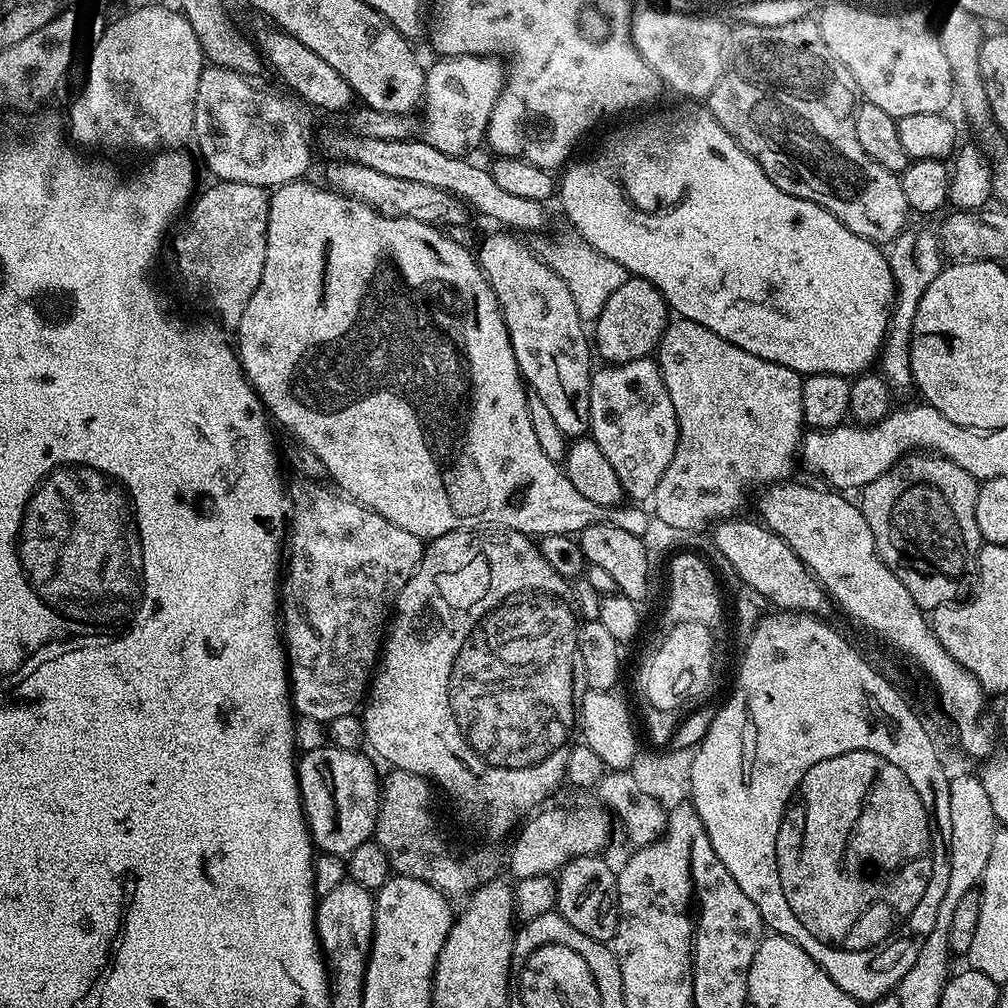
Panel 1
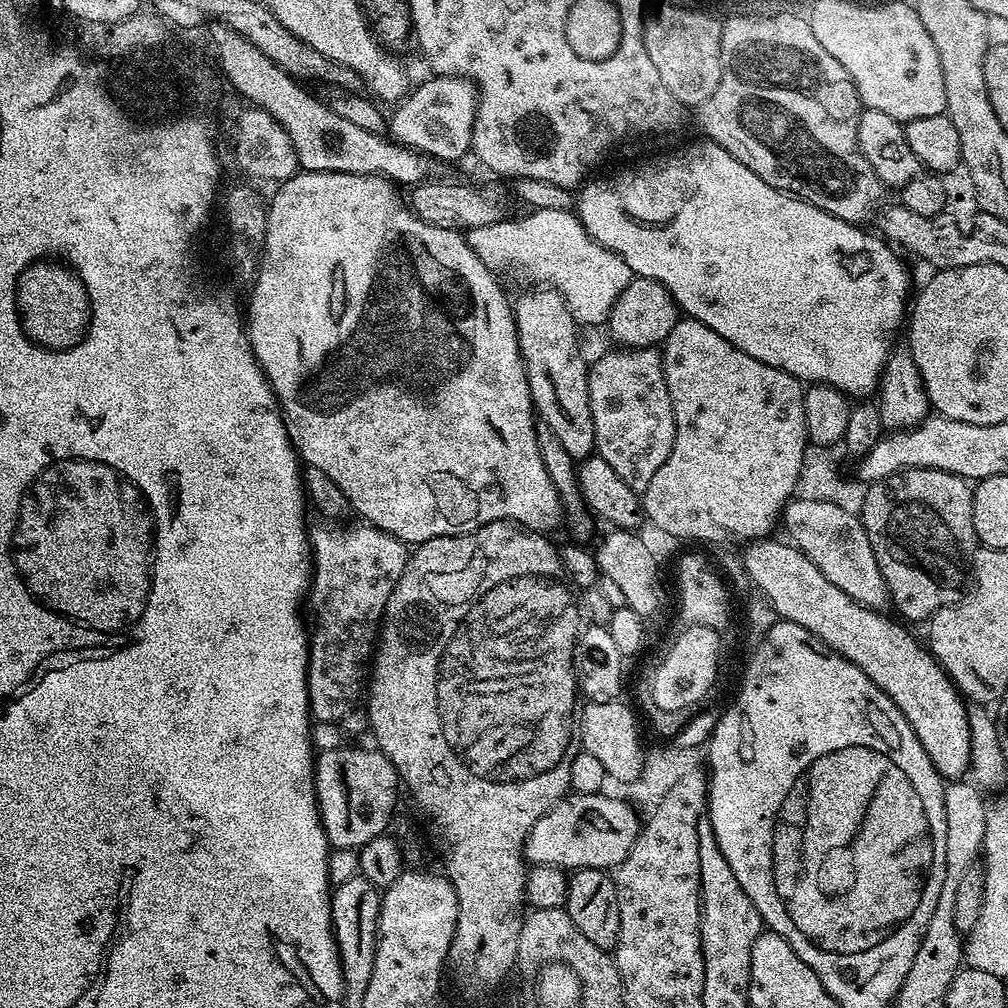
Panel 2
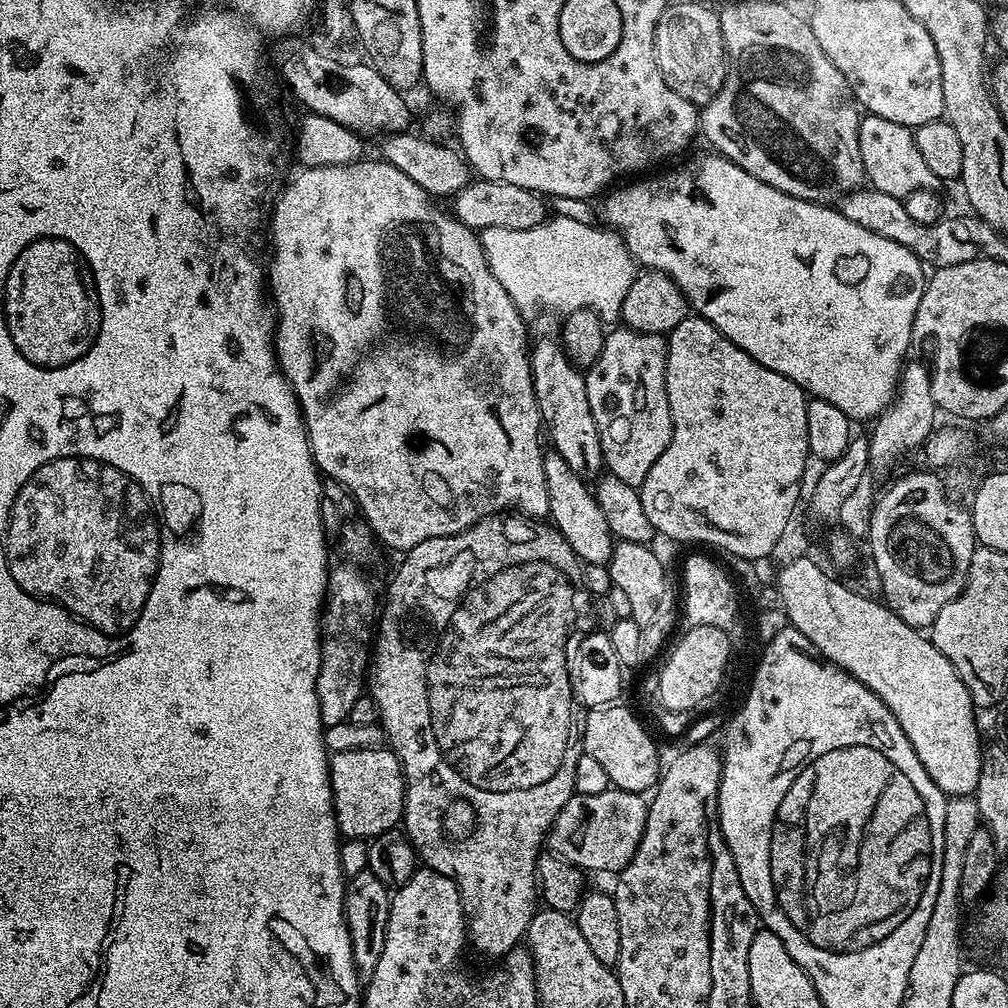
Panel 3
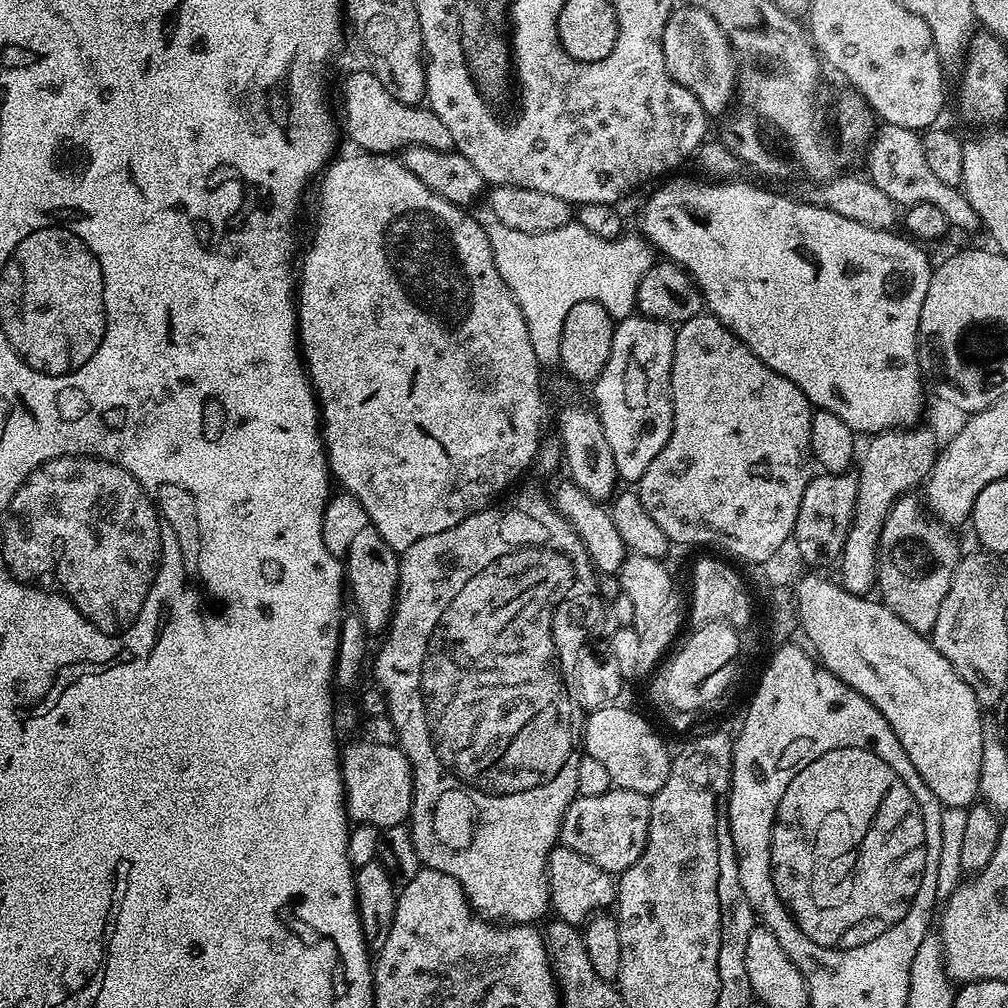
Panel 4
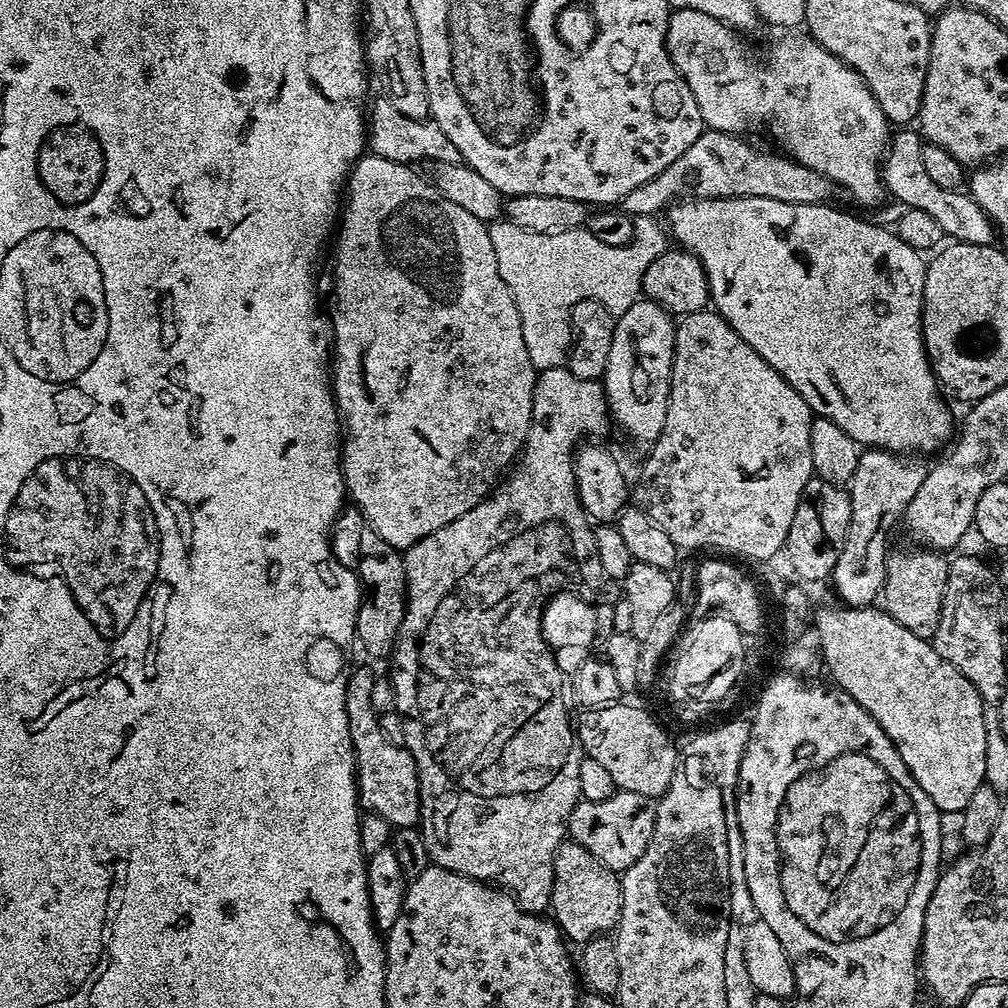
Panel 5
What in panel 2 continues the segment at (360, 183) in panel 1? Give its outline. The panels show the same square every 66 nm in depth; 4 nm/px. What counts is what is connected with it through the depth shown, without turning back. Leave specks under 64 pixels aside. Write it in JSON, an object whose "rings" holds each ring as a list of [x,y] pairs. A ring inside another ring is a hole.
{"rings":[[[429,178],[415,185],[409,192],[412,193],[406,196],[406,203],[411,208],[412,213],[418,218],[422,218],[422,222],[446,230],[467,230],[478,226],[490,226],[494,222],[507,220],[510,216],[510,212],[508,212],[508,196],[510,200],[510,192],[509,189],[507,192],[500,184],[488,184],[485,188],[475,188],[472,184],[451,184],[448,180]]]}

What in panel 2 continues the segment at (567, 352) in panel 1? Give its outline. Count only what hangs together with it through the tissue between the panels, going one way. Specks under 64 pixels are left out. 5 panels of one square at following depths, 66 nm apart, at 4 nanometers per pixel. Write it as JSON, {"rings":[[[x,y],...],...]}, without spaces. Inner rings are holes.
{"rings":[[[532,286],[529,292],[524,292],[514,300],[514,315],[516,317],[516,333],[520,343],[520,357],[524,360],[524,369],[528,375],[528,385],[532,395],[534,412],[537,417],[562,441],[566,454],[579,462],[596,452],[596,427],[590,410],[590,394],[588,393],[589,361],[584,361],[580,353],[580,340],[576,337],[578,325],[568,309],[561,292],[552,286]]]}

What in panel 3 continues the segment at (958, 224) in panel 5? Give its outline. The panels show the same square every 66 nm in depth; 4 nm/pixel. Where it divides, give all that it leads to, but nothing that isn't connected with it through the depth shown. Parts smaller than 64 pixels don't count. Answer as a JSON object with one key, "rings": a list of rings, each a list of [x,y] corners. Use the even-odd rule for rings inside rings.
{"rings":[[[871,114],[865,115],[858,126],[858,154],[862,154],[867,183],[882,190],[882,194],[903,200],[914,194],[914,190],[933,190],[937,187],[935,174],[926,167],[926,161],[916,149],[915,131],[906,126],[898,126],[898,122],[889,122],[886,118]]]}

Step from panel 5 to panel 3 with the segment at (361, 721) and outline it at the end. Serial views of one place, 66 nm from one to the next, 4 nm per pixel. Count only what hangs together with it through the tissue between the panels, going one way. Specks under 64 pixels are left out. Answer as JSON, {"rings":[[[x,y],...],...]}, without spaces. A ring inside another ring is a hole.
{"rings":[[[392,749],[346,750],[331,753],[328,777],[332,787],[332,805],[341,837],[363,840],[391,832],[404,819],[404,771]]]}

